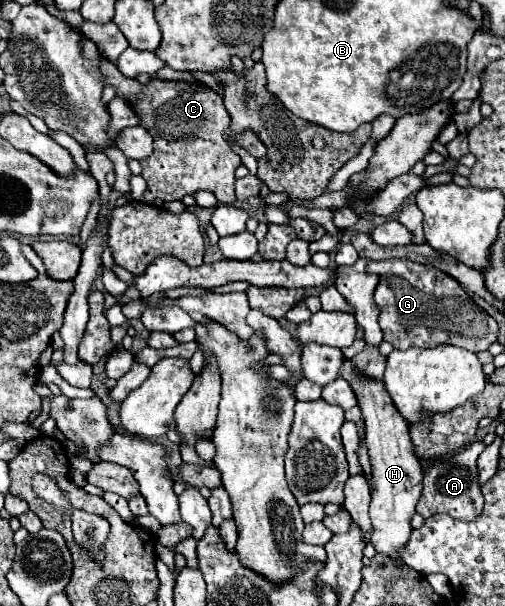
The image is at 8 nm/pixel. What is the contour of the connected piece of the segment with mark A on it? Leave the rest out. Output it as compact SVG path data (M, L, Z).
M474 441L472 445L466 445L466 449L452 453L446 459L436 459L432 467L424 473L424 489L418 501L416 511L426 519L438 513L446 513L460 521L474 521L482 513L484 497L480 493L480 485L476 481L476 459L484 451L482 441Z

